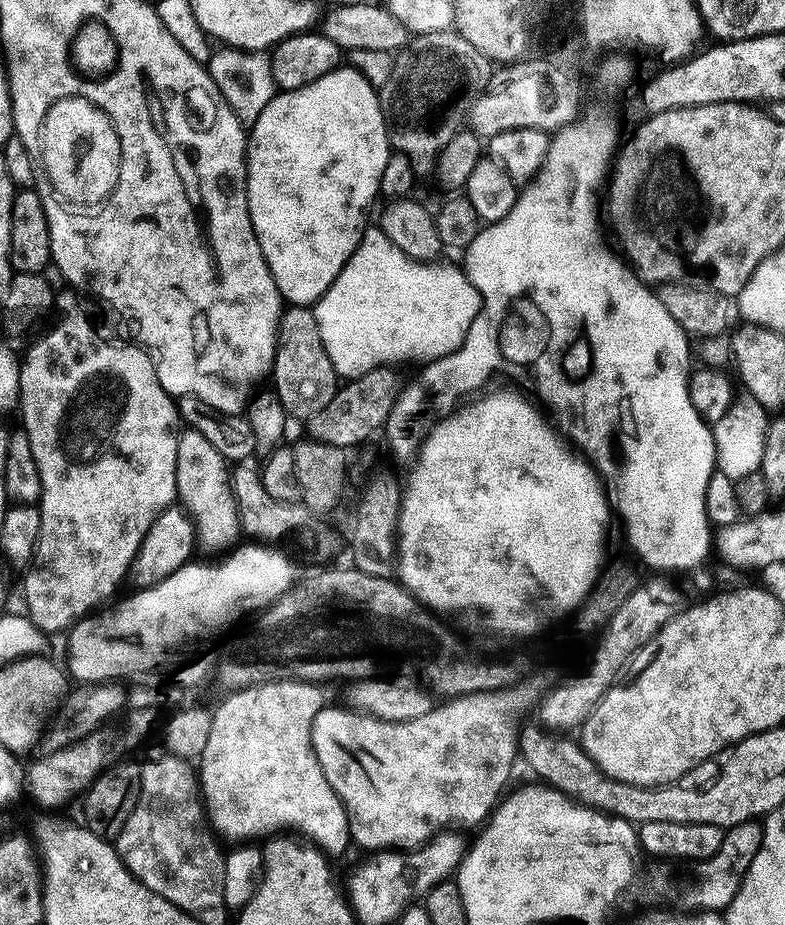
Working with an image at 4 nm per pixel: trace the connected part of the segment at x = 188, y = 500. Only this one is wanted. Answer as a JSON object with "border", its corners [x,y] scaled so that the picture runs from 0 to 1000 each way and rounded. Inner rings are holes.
{"border":[[[243,465],[231,466],[227,470],[224,534],[234,552],[245,561],[248,591],[254,596],[256,592],[260,597],[289,598],[302,587],[299,584],[307,583],[306,551],[296,532],[292,498],[278,491],[278,486],[273,486],[273,482],[268,482],[257,469]]]}

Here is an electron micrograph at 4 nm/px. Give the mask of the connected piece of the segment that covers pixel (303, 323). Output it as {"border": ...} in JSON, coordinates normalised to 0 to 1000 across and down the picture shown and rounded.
{"border":[[[392,331],[363,332],[357,350],[357,371],[352,375],[352,391],[346,398],[345,414],[352,414],[349,427],[368,451],[378,450],[382,456],[405,448],[405,443],[415,443],[420,439],[420,430],[425,430],[431,418],[431,408],[420,391],[420,383],[415,383],[415,374],[410,370],[410,361],[405,361],[405,348],[401,336]]]}

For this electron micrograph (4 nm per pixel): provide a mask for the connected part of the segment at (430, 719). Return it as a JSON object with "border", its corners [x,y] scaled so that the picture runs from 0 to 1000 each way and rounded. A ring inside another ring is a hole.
{"border":[[[606,748],[606,757],[592,757],[590,752],[571,755],[557,760],[543,772],[538,772],[538,776],[527,776],[517,781],[492,781],[475,774],[465,774],[462,770],[447,769],[438,763],[409,765],[397,782],[397,810],[410,828],[410,837],[415,837],[415,845],[420,845],[425,858],[431,858],[441,876],[447,911],[460,912],[461,916],[469,917],[464,919],[529,919],[544,912],[557,899],[562,898],[563,894],[575,892],[571,890],[576,888],[589,891],[608,890],[606,892],[618,888],[643,855],[642,846],[646,845],[647,838],[652,835],[652,825],[660,822],[660,797],[665,790],[662,770],[673,774],[679,769],[673,761],[683,765],[678,757],[685,762],[689,760],[683,755],[683,748],[652,748],[652,752],[642,757],[642,752],[628,752],[625,748]]]}

